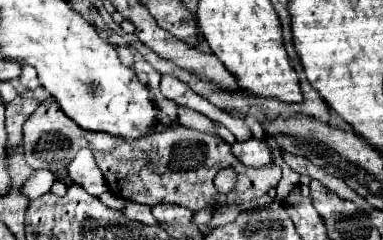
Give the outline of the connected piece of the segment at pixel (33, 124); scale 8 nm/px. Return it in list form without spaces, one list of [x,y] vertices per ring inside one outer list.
[[[39,105],[39,109],[35,109],[31,113],[31,117],[25,121],[23,125],[23,149],[25,149],[25,161],[31,169],[49,169],[55,175],[65,173],[67,163],[75,157],[75,153],[83,147],[87,149],[113,149],[117,145],[117,137],[109,135],[109,133],[93,133],[93,131],[85,131],[81,127],[77,127],[65,113],[61,113],[59,105]]]

